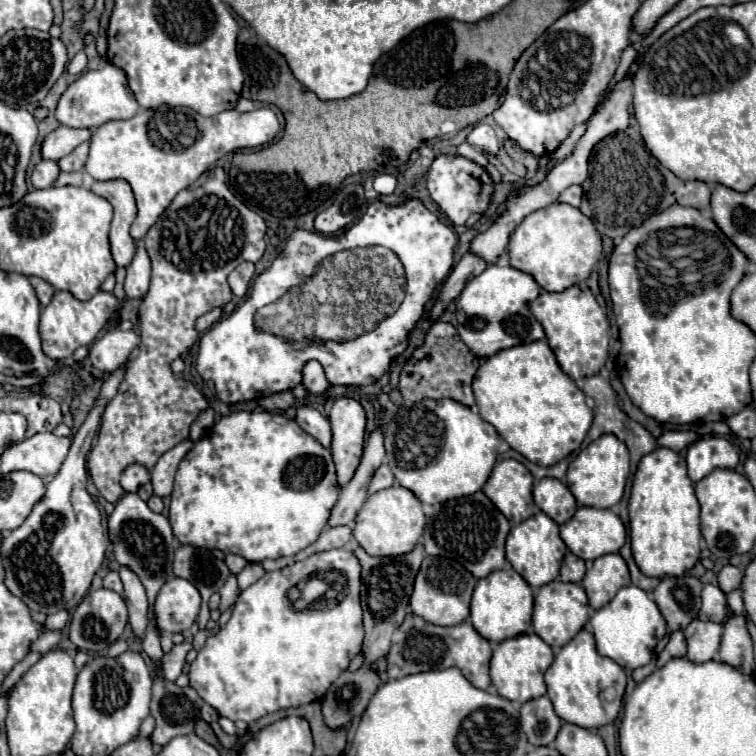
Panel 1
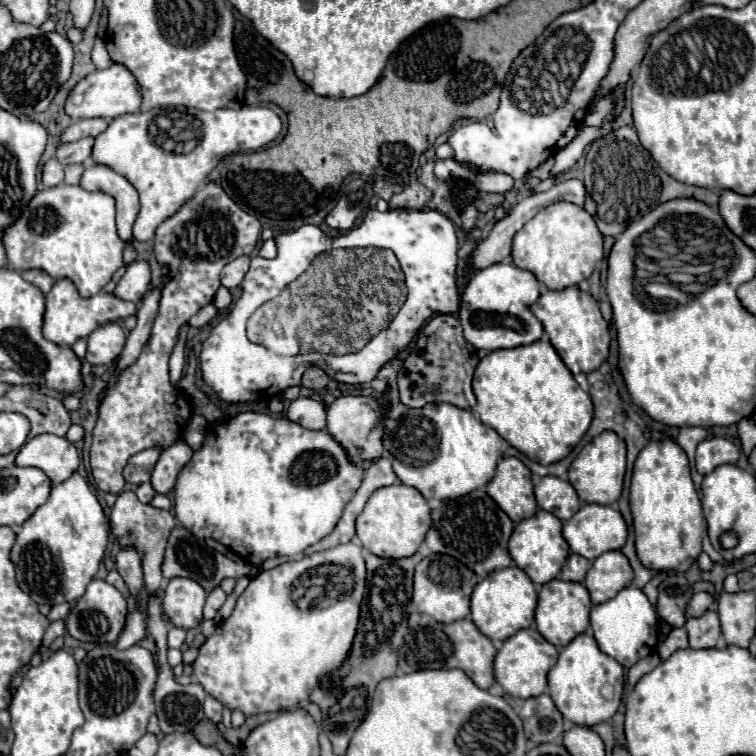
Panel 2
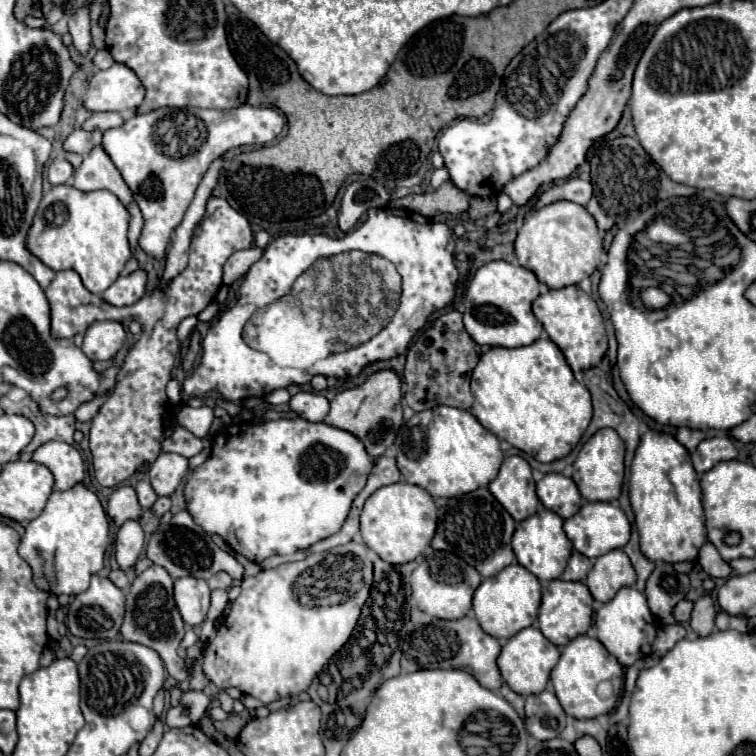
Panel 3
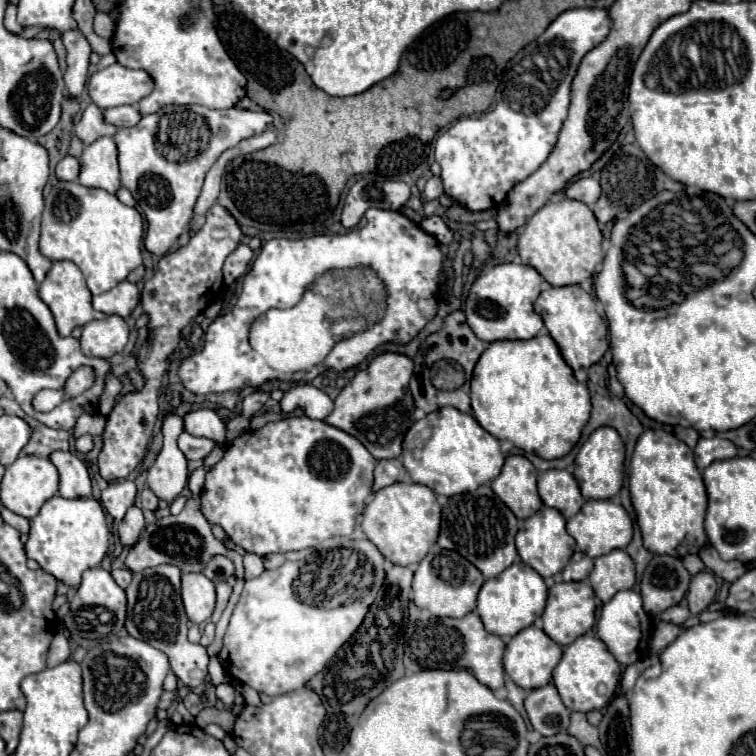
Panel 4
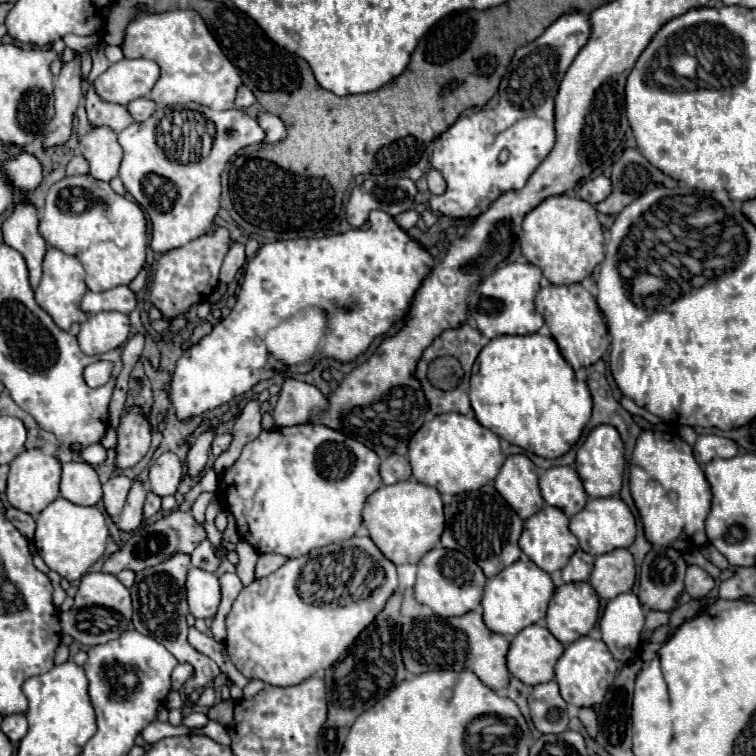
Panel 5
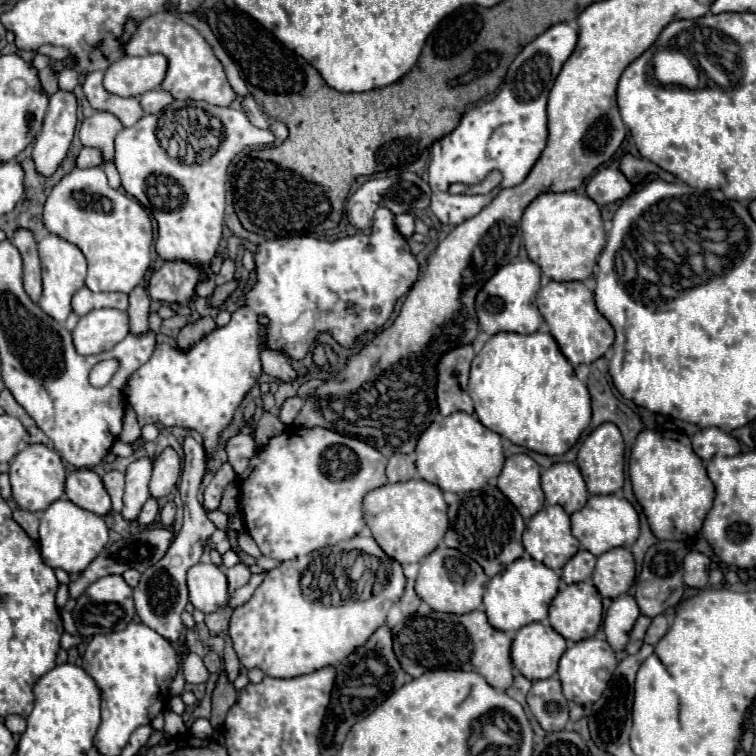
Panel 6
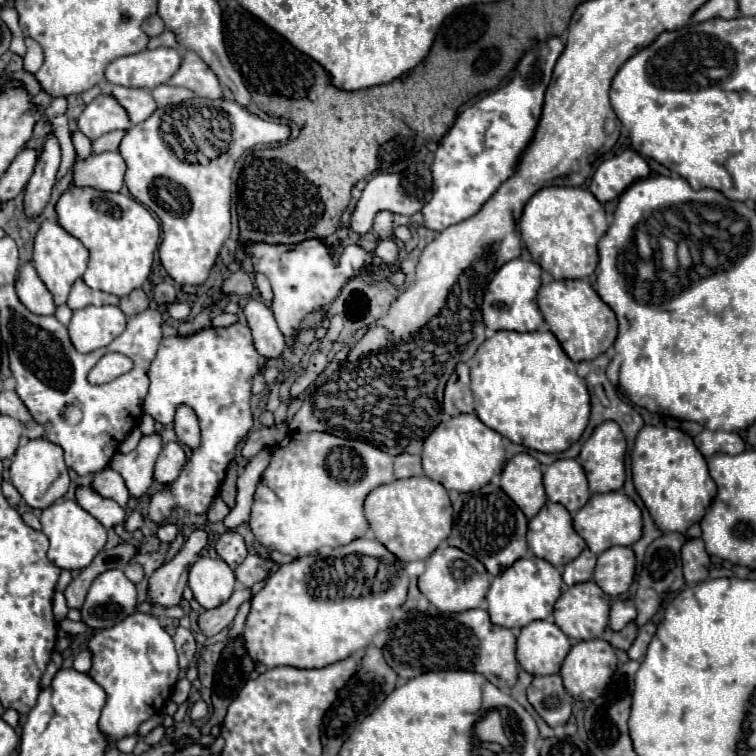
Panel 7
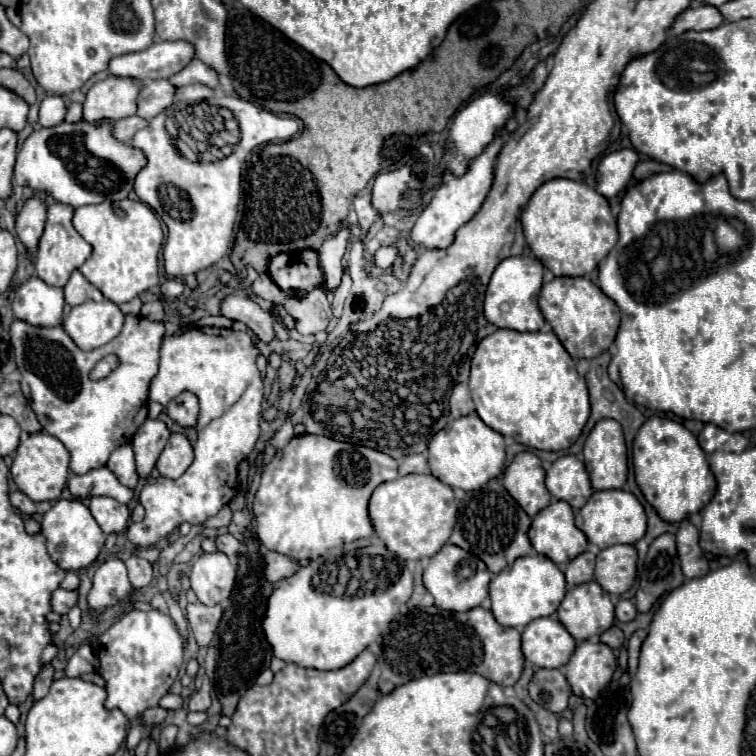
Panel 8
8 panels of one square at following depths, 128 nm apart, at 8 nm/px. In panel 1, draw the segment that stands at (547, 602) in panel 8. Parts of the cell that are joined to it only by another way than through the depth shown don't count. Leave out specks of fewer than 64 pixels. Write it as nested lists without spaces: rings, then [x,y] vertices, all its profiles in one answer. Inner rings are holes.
[[[512,568],[496,570],[486,578],[480,578],[472,594],[470,622],[478,634],[490,642],[502,642],[506,638],[532,632],[532,588]]]

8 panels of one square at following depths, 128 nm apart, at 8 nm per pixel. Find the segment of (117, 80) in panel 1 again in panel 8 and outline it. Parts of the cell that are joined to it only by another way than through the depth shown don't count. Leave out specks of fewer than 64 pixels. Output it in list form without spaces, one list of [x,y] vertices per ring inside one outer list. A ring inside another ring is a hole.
[[[156,42],[154,46],[132,52],[124,56],[116,56],[110,60],[110,74],[118,78],[136,78],[158,80],[170,78],[180,72],[194,58],[192,44],[188,42]]]

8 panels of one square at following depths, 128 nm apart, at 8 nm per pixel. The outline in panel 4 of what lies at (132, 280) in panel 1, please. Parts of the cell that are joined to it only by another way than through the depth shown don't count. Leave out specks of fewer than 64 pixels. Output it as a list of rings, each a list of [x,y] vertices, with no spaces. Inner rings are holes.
[[[124,280],[118,286],[114,286],[112,290],[98,294],[92,298],[92,306],[100,312],[106,314],[116,314],[122,318],[128,318],[130,312],[136,308],[136,304],[140,302],[140,290],[136,284]]]

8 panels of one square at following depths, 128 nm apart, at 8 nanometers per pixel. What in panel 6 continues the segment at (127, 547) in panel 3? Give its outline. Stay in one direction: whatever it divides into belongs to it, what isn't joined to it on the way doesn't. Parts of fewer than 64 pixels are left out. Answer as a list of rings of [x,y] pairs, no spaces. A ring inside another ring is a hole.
[[[140,458],[128,466],[126,472],[126,492],[124,492],[124,508],[122,518],[128,522],[134,522],[144,506],[144,502],[150,498],[148,482],[150,482],[152,462],[148,458]]]

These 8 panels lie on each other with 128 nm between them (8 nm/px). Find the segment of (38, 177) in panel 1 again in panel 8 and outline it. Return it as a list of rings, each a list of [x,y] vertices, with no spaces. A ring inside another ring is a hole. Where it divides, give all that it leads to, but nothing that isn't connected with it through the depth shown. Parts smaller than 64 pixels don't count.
[[[132,116],[132,118],[124,118],[120,122],[116,122],[112,126],[112,134],[118,142],[128,142],[132,138],[132,134],[136,134],[136,130],[144,128],[148,124],[148,120],[140,118],[140,116]]]

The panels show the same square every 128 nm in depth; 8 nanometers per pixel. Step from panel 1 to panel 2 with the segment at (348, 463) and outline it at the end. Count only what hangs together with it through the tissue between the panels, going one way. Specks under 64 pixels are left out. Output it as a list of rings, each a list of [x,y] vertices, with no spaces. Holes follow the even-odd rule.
[[[340,396],[328,408],[328,432],[344,448],[350,464],[360,466],[365,460],[380,458],[383,453],[384,404],[366,396]]]

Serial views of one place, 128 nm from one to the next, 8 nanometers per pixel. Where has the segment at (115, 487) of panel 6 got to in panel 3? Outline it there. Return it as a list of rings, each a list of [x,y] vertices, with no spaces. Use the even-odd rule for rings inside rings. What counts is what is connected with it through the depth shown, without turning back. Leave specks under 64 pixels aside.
[[[124,484],[114,490],[114,494],[108,500],[108,516],[114,520],[116,526],[122,526],[128,520],[140,520],[142,518],[142,508],[138,504],[136,492],[132,486]]]

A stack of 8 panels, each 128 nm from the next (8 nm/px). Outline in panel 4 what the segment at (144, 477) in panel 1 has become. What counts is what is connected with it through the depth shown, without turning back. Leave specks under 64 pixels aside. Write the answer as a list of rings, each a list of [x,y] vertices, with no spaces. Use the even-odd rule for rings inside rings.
[[[182,432],[180,438],[178,438],[178,442],[180,442],[182,454],[188,460],[202,460],[216,446],[214,440],[210,440],[210,438],[198,438],[198,436],[192,436],[188,432]]]

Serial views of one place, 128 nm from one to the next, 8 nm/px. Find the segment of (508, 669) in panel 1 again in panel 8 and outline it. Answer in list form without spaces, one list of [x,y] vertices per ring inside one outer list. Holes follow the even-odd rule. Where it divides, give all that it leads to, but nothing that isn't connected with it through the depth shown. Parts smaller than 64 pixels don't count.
[[[536,618],[522,632],[522,654],[538,668],[564,666],[574,648],[574,638],[552,618]]]

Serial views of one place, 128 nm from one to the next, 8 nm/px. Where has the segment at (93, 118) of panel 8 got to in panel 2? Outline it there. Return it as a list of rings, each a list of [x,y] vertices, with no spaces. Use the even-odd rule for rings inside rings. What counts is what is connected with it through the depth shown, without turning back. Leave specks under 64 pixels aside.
[[[92,164],[84,170],[80,186],[90,192],[106,192],[116,200],[118,236],[124,244],[128,244],[128,240],[132,240],[132,224],[140,208],[136,188],[124,176],[116,174],[108,166],[98,164]]]

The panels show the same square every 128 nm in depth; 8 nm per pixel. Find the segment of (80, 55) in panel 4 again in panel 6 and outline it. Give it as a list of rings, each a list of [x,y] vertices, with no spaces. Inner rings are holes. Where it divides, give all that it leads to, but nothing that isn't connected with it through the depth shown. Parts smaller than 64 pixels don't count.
[[[56,90],[50,96],[50,108],[32,152],[36,170],[42,176],[50,176],[66,158],[76,128],[76,108],[74,92]]]

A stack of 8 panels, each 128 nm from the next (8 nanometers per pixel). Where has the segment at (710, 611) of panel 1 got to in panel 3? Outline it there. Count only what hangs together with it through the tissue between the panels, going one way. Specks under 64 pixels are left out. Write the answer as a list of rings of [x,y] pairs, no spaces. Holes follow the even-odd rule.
[[[690,600],[678,602],[678,604],[676,604],[676,610],[674,610],[674,618],[676,618],[678,622],[688,622],[692,608],[694,608],[694,602],[690,602]]]

